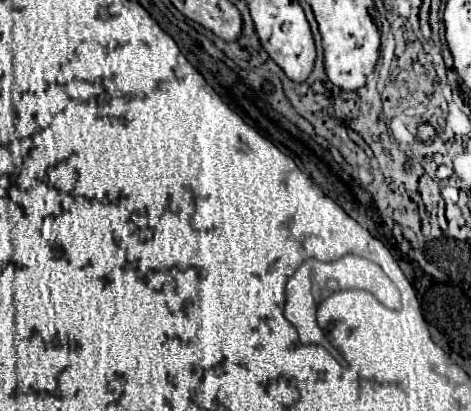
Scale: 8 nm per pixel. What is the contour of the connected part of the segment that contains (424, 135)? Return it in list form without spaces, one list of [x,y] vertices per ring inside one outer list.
[[[423,121],[423,123],[419,123],[419,127],[417,127],[417,137],[419,137],[421,143],[429,145],[429,143],[433,143],[433,139],[435,139],[435,129],[433,129],[427,121]]]

